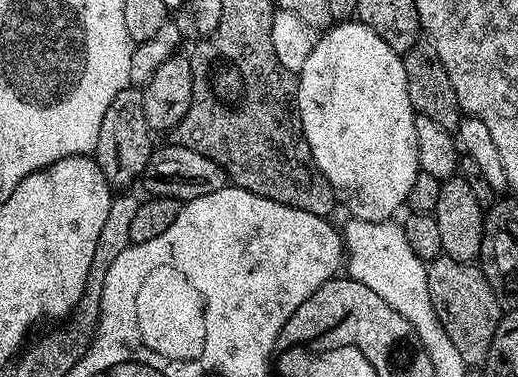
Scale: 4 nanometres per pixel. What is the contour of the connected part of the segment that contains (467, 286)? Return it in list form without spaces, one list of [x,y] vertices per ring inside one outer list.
[[[442,257],[428,263],[427,269],[431,300],[435,302],[435,312],[439,314],[439,321],[448,339],[462,358],[480,359],[487,344],[487,336],[491,336],[491,328],[499,313],[491,296],[491,288],[487,288],[487,280],[476,265],[455,264],[455,260]]]

